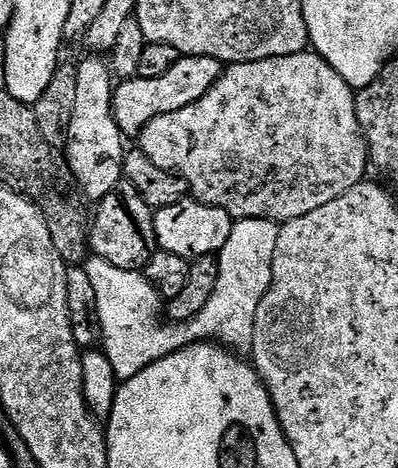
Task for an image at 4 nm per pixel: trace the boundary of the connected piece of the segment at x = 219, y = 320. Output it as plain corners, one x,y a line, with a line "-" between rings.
267,219
234,220
231,239
221,248
217,266
219,283
207,299
207,307
195,319
170,323
163,319
163,299
141,271
123,271
111,267
107,259
90,256
83,268
91,278
101,324
100,344
118,382
139,375
151,363
198,343
220,343
233,351
252,350
255,315
263,295
271,287
271,267
275,259
275,243
279,243
281,225

